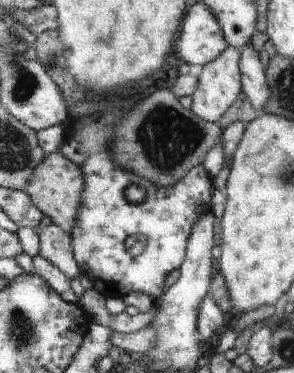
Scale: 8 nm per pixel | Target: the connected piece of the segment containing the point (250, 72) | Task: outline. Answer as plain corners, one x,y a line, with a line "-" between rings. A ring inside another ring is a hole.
251,43
239,50
242,91
247,95
251,106
258,114
261,114
261,110
265,106
270,93
266,83
264,64

